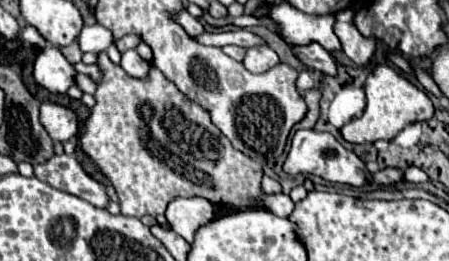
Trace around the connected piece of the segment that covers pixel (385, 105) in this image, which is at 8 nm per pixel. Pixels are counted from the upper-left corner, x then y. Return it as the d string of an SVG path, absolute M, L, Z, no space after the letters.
M387 64L377 66L365 82L365 94L367 94L367 110L361 118L345 124L341 128L341 136L351 144L365 144L375 140L393 140L407 124L413 122L425 122L433 116L433 104L429 96L413 86L407 78L403 78L397 70L393 70Z

